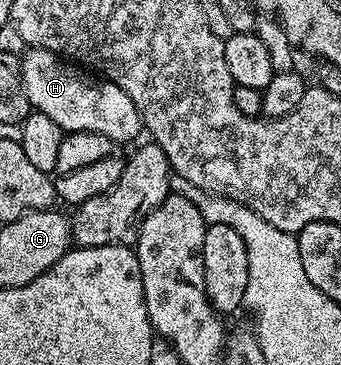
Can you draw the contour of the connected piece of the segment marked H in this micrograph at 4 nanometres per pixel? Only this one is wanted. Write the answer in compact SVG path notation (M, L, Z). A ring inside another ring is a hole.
M30 48L22 56L22 73L31 109L48 114L48 118L52 118L52 122L56 122L63 133L104 134L119 142L136 139L143 127L132 98L128 98L128 94L124 94L124 90L120 90L120 86L111 80L94 74L81 76L77 70L73 63L67 62L56 52L49 52L46 48Z

